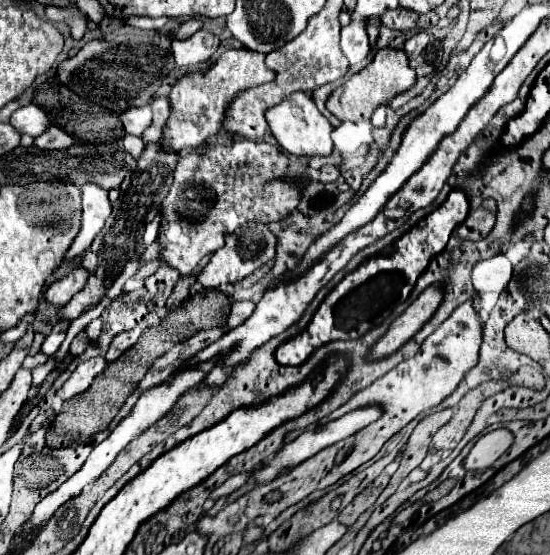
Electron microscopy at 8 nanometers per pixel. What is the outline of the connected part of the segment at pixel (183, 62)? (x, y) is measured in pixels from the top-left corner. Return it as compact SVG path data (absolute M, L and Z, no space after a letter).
M197 31L195 35L191 35L189 39L183 39L183 41L175 39L171 43L175 67L189 67L189 65L203 63L217 51L217 47L219 47L219 39L203 41L203 31Z

